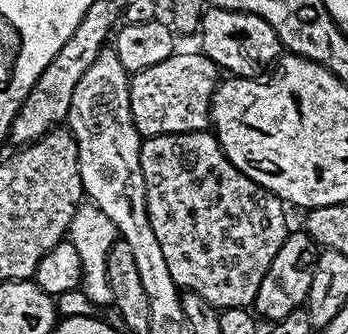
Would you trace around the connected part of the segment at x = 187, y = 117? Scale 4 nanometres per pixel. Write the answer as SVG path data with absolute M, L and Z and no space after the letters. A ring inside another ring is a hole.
M178 50L167 61L151 65L130 78L131 117L142 135L174 135L188 131L204 131L211 123L211 104L217 92L219 68L200 50Z

